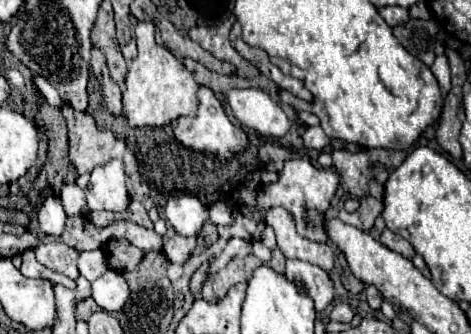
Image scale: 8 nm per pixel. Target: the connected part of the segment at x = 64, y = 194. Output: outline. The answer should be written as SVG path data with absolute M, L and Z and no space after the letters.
M65 182L61 186L59 198L61 198L61 204L63 204L67 214L87 216L87 210L85 210L85 192L75 182Z

